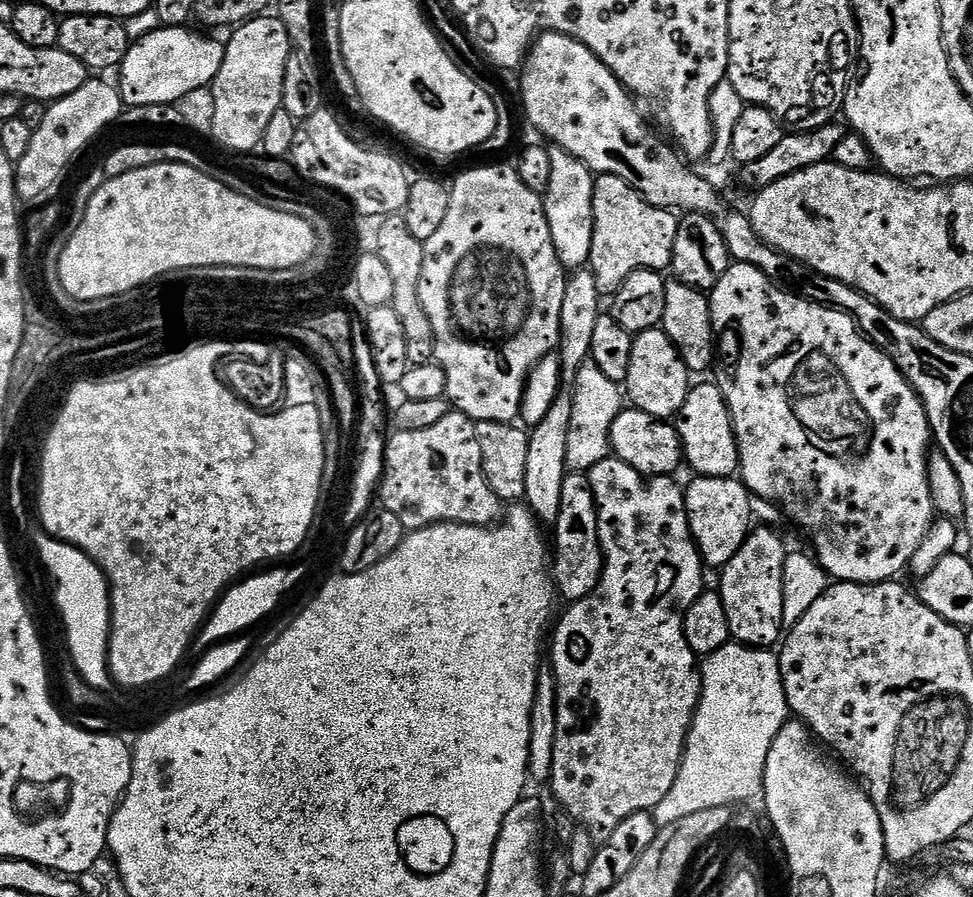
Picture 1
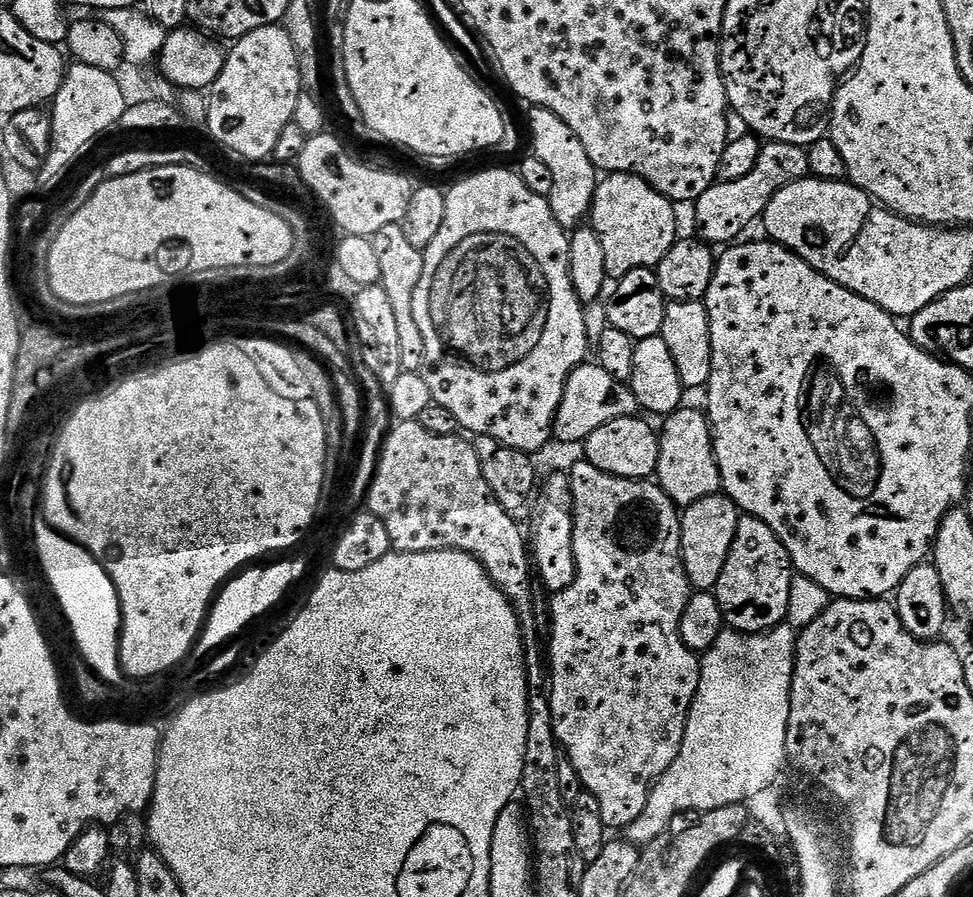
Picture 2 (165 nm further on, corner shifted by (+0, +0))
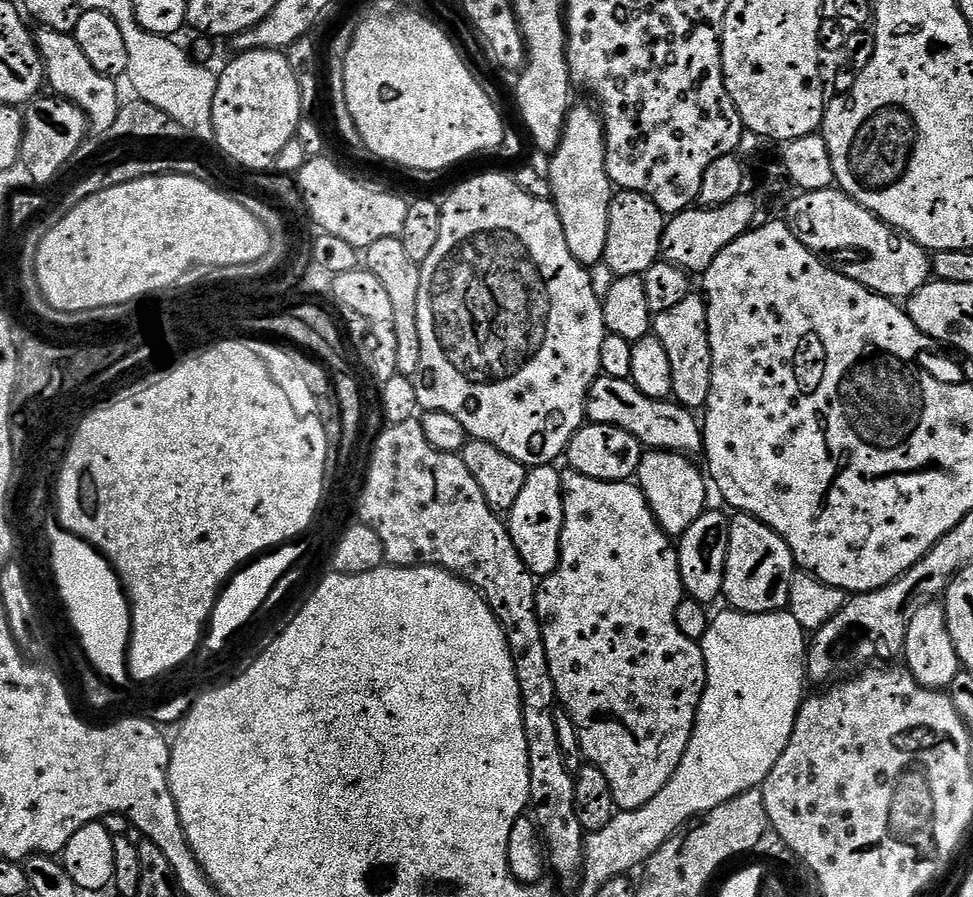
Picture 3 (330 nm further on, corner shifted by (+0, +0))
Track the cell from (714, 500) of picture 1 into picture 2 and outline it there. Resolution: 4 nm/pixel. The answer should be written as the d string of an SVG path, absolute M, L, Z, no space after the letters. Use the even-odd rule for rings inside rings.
M727 494L704 496L683 509L680 518L680 550L684 553L684 567L688 569L688 583L693 589L715 589L732 549L741 515L742 509Z

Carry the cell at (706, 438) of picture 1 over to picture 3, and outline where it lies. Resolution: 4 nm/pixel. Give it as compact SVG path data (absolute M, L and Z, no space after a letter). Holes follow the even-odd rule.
M663 450L645 451L640 459L638 487L644 491L648 505L661 528L673 538L684 535L684 531L706 510L708 488L704 485L705 473L691 464L687 455Z

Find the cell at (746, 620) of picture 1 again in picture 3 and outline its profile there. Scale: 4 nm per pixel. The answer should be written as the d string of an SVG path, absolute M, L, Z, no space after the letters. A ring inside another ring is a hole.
M736 514L731 517L730 550L726 558L726 574L724 575L723 599L729 600L731 607L738 612L750 614L766 614L778 612L789 607L792 578L798 572L796 559L792 556L790 546L784 537L779 536L770 526L766 526L754 516Z

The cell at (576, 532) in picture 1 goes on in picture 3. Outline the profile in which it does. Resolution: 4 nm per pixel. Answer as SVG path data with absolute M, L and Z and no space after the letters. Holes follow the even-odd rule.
M551 464L531 469L518 502L514 502L512 511L506 516L508 533L514 546L524 565L537 578L549 576L560 561L560 539L564 525L564 491L560 473L561 469Z

